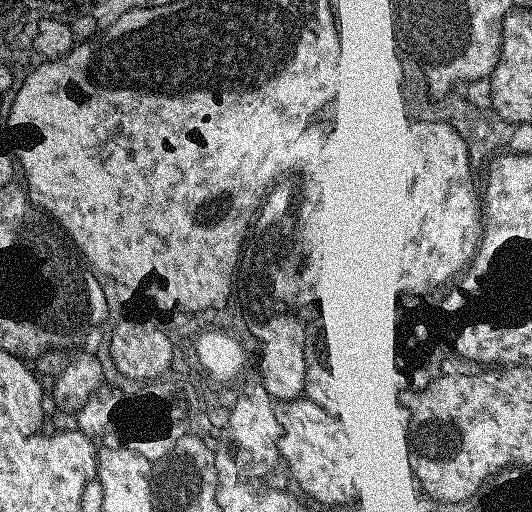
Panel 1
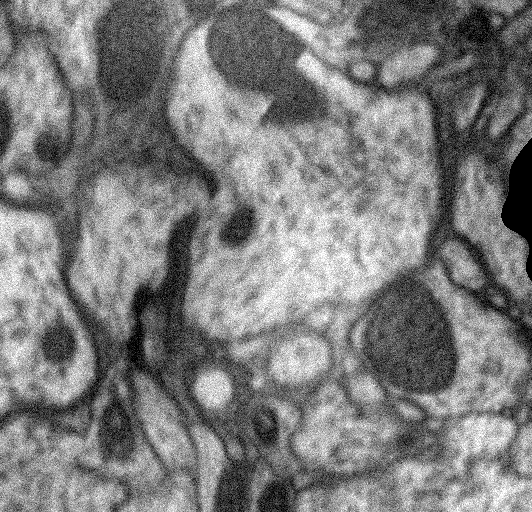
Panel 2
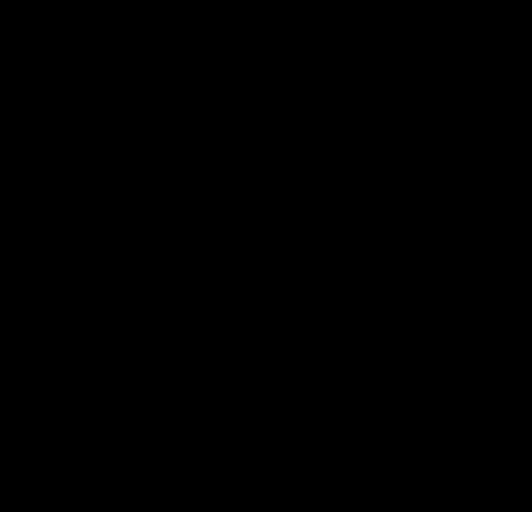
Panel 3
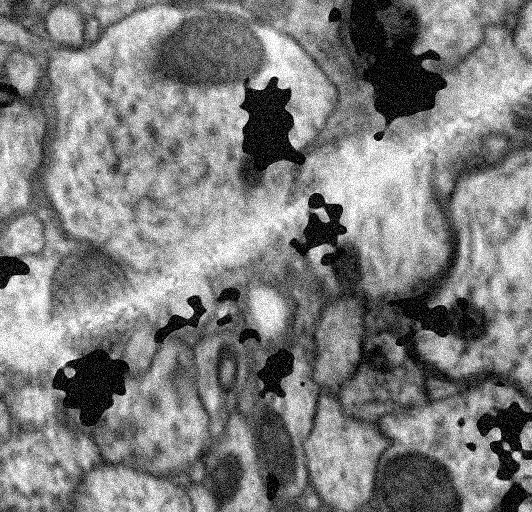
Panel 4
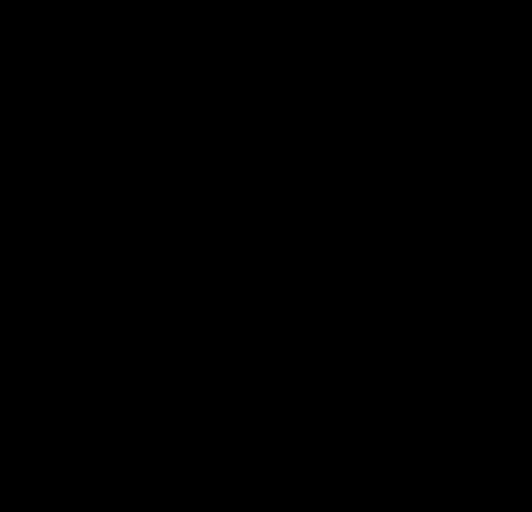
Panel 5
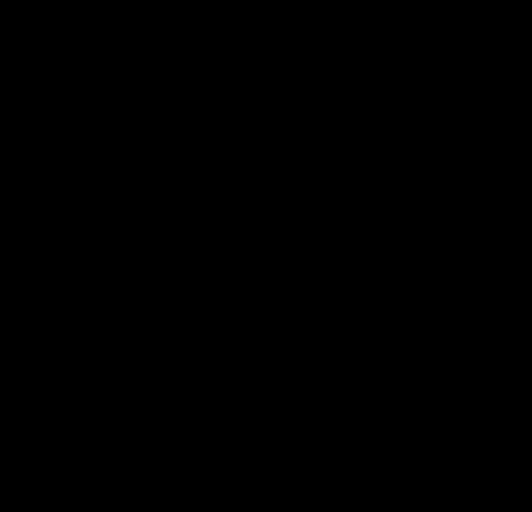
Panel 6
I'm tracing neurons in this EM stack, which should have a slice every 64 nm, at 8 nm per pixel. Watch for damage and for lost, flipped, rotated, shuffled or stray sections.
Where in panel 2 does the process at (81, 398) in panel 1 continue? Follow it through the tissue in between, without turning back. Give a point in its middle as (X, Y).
(365, 391)

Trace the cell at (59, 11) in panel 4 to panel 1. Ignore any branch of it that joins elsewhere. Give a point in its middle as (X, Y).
(53, 41)

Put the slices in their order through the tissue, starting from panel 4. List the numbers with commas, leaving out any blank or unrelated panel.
4, 2, 1

